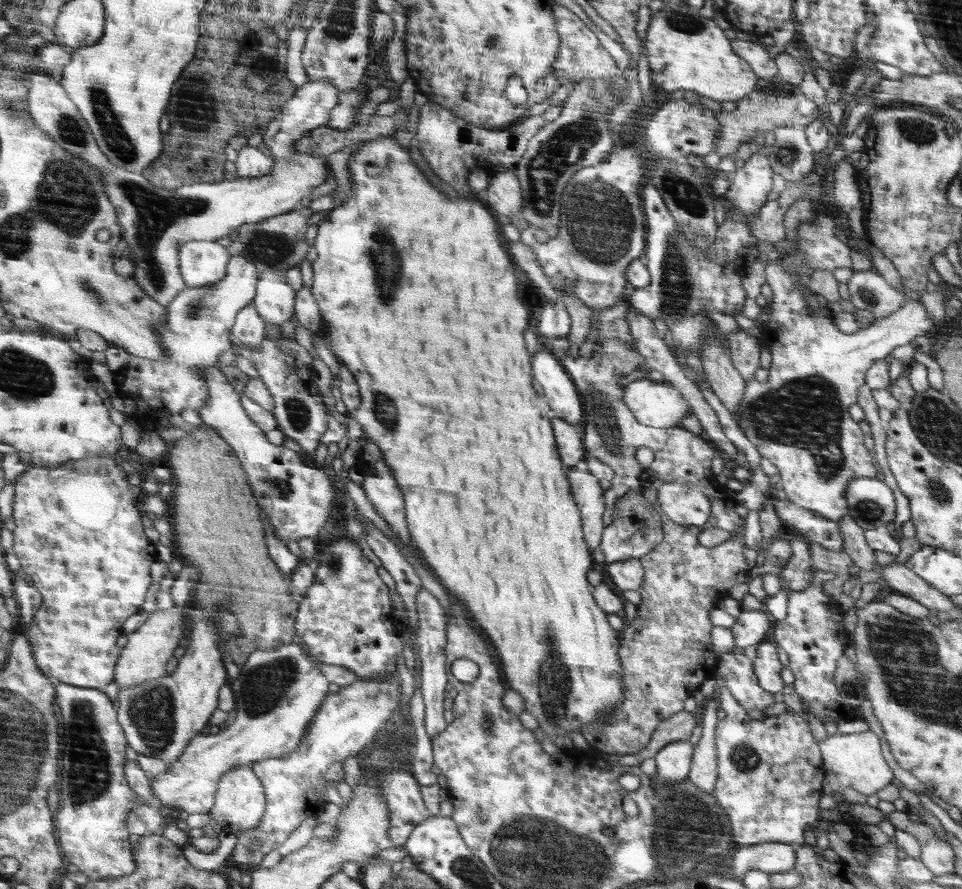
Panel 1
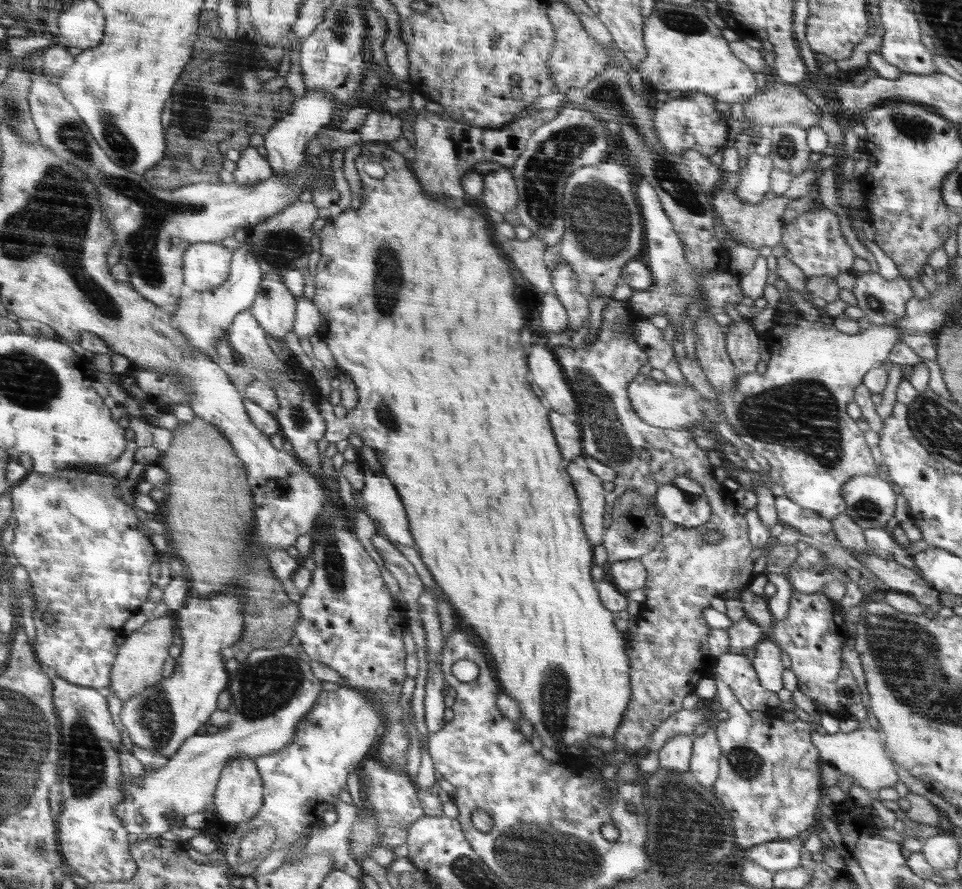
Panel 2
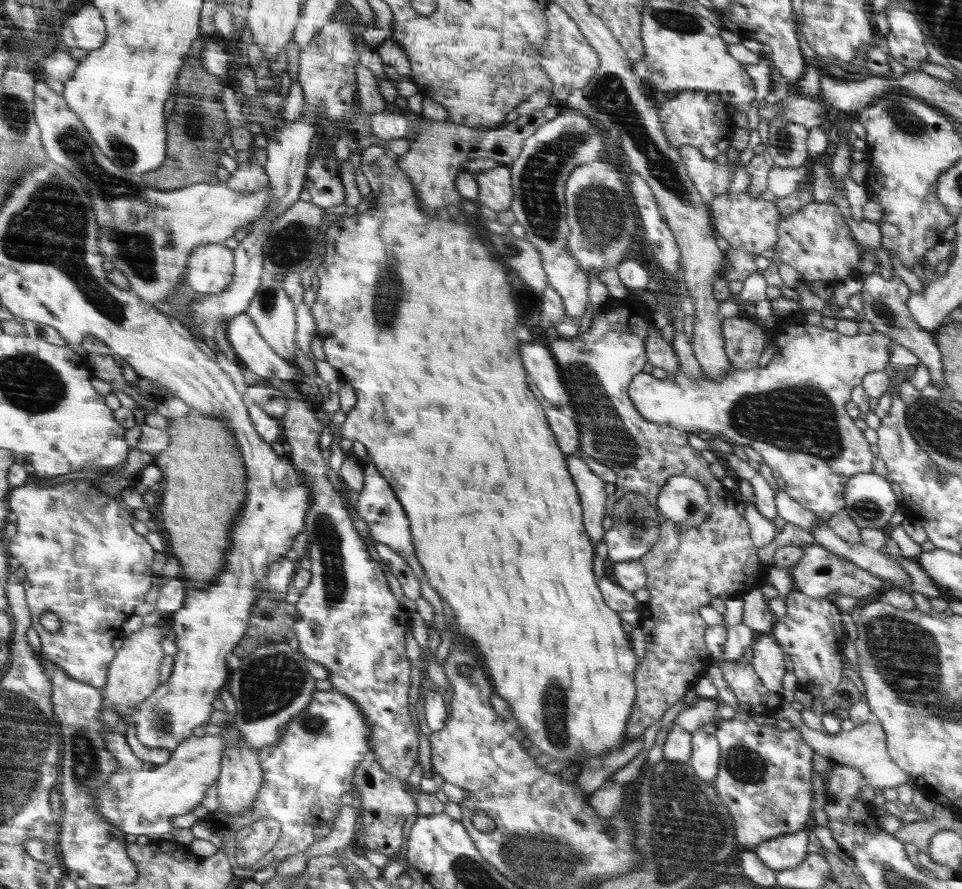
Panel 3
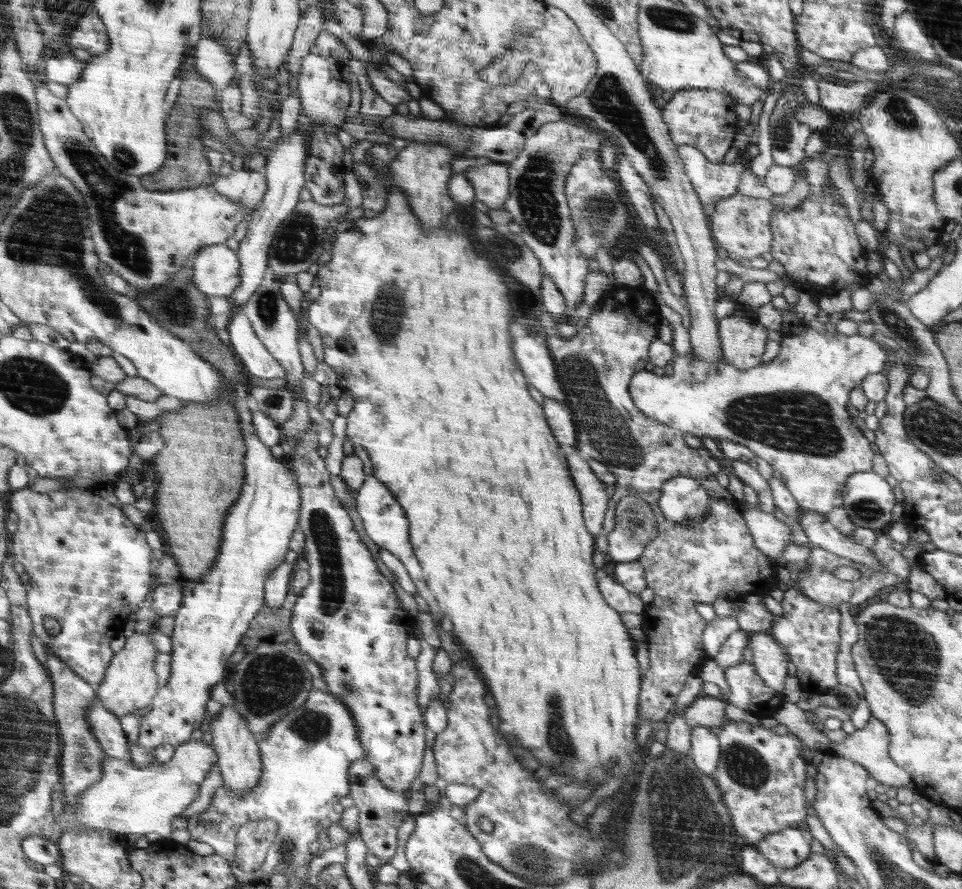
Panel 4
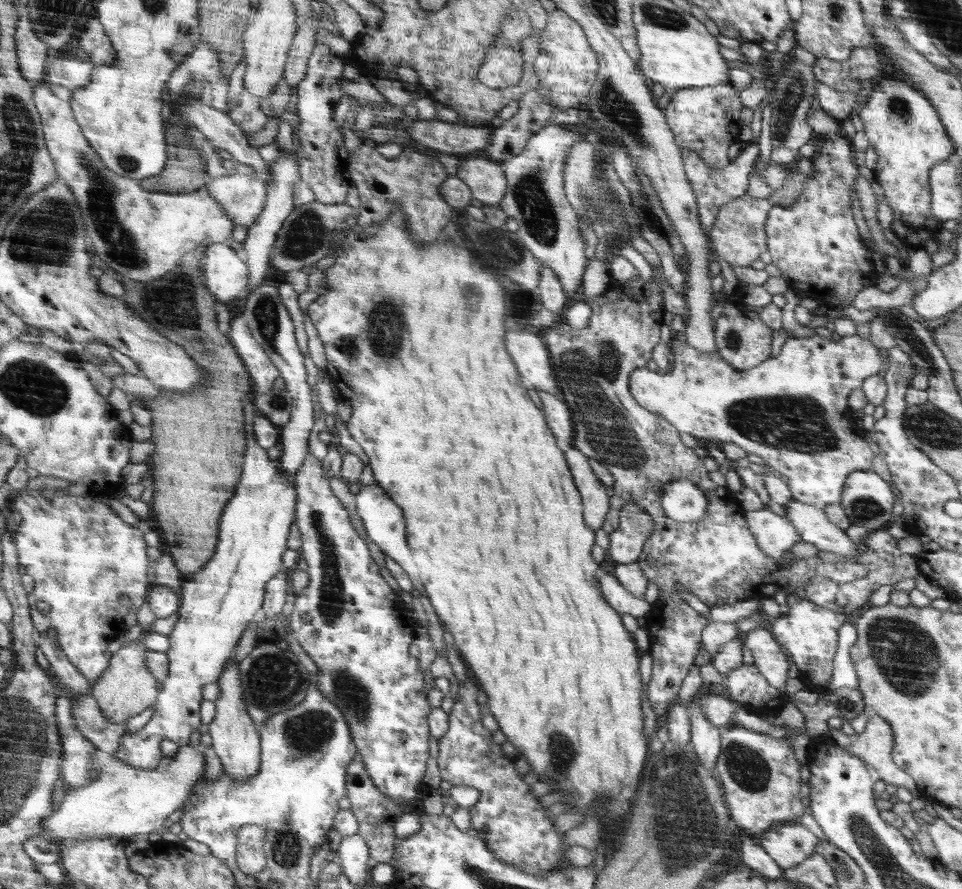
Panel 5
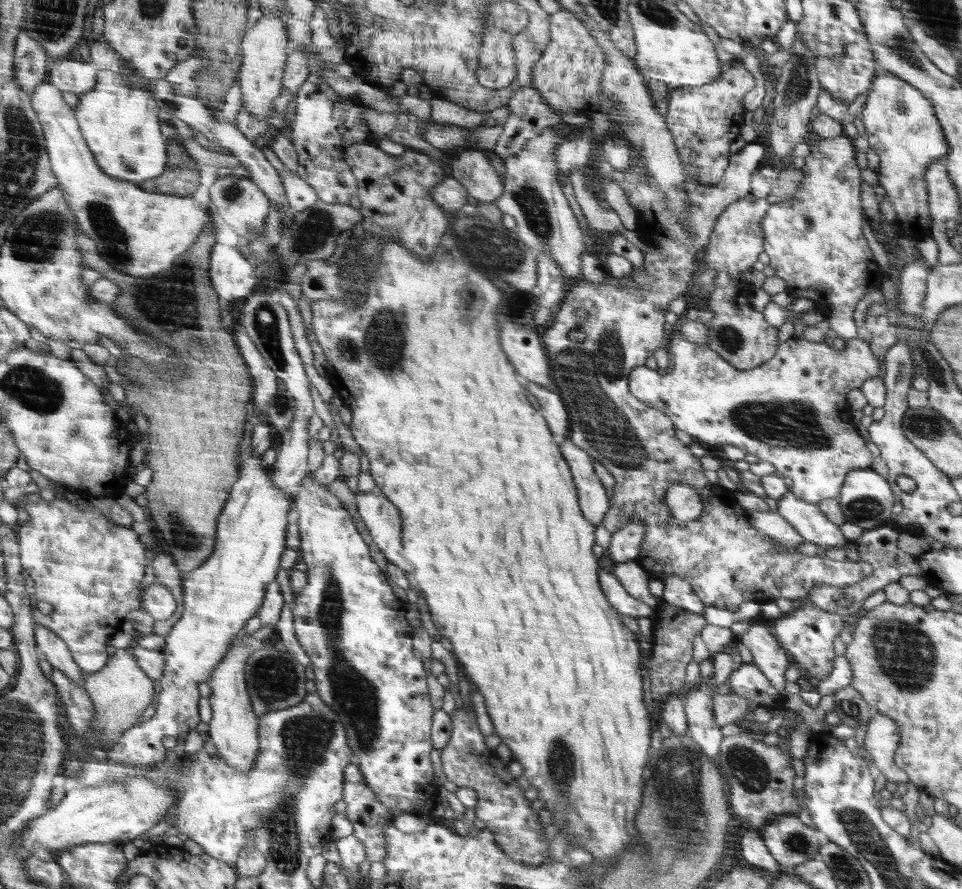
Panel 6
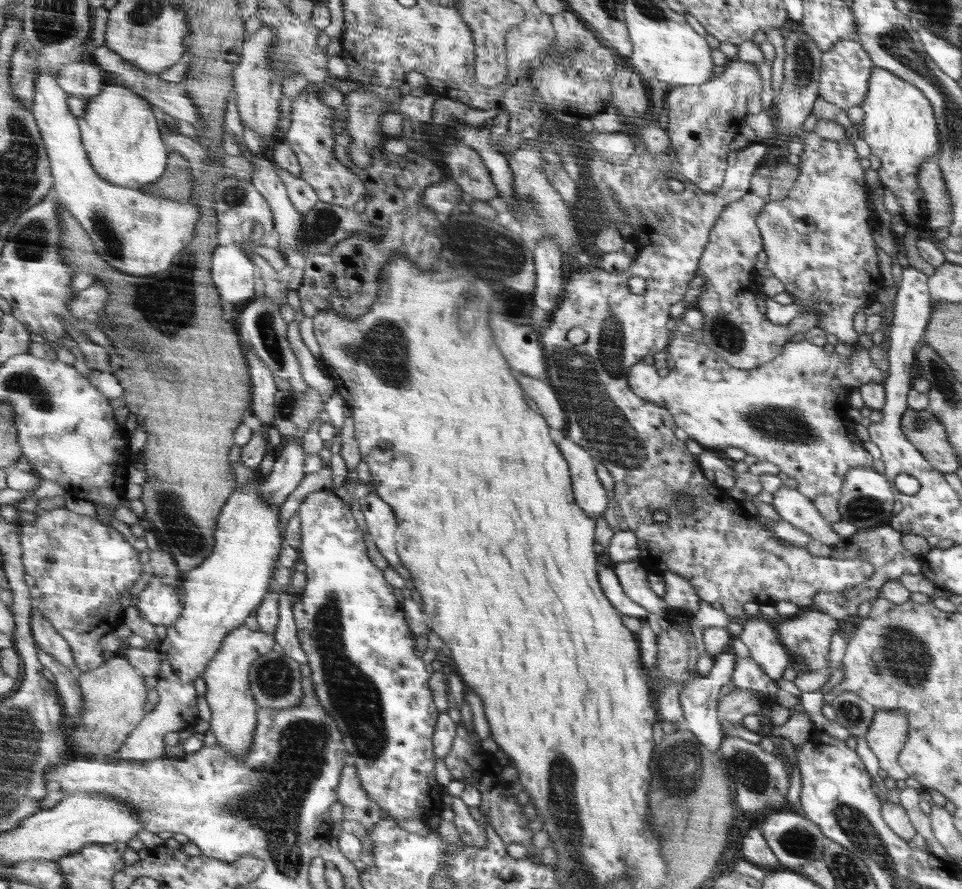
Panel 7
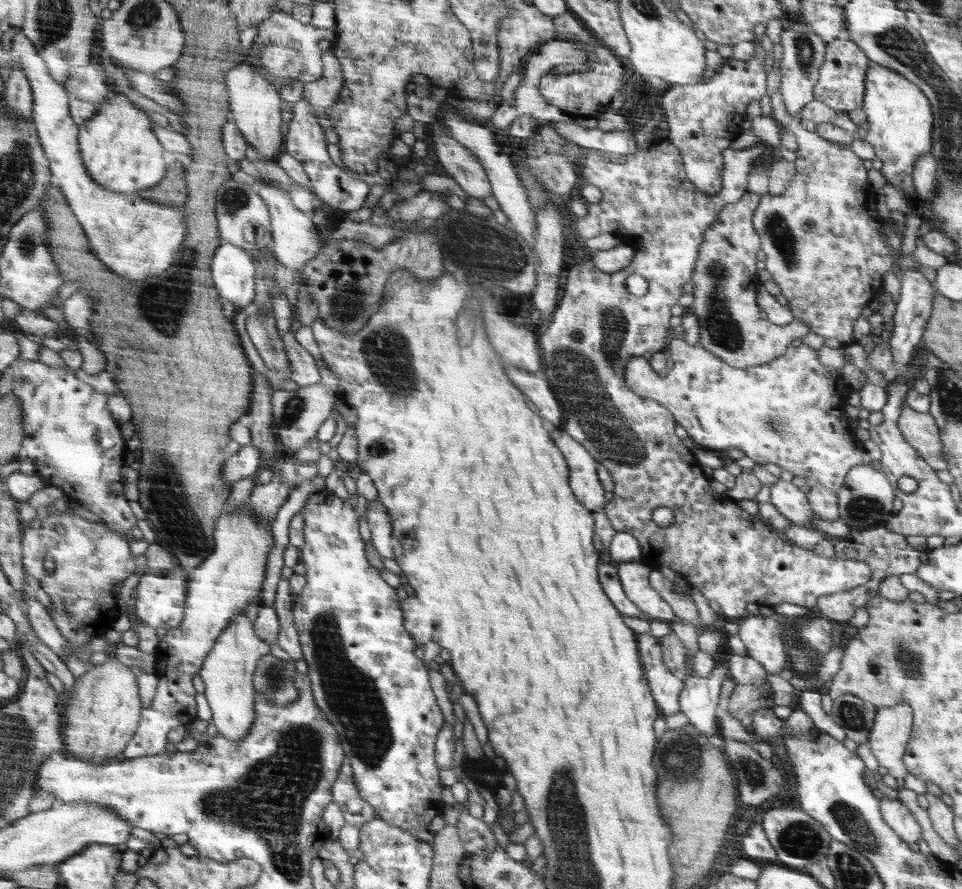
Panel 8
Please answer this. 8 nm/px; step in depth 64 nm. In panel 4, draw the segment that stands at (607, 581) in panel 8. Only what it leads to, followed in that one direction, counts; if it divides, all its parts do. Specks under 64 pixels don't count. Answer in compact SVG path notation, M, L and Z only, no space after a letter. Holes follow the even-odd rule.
M603 574L599 580L599 586L603 598L616 610L644 614L648 604L642 602L638 595L630 593L624 586L621 586L615 578Z

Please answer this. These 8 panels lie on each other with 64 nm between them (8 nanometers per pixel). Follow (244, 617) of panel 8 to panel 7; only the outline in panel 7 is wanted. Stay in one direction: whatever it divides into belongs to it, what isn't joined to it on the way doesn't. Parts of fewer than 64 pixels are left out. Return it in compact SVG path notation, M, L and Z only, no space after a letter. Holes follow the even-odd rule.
M244 623L239 629L229 634L229 637L226 638L216 658L208 666L208 670L203 676L208 688L207 699L213 708L212 732L217 738L217 742L224 745L229 750L229 754L236 755L239 760L247 757L248 750L254 744L255 728L258 724L258 706L255 702L255 695L251 690L250 670L257 658L262 654L271 652L274 644L275 641L272 635L261 633L258 630L252 631L248 624Z

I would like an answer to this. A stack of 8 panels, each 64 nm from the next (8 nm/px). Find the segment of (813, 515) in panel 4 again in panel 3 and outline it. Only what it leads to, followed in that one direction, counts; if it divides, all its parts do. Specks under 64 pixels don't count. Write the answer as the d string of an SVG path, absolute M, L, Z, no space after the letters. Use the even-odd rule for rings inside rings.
M820 524L812 530L815 544L823 546L835 555L847 558L860 568L874 573L885 580L887 588L912 592L911 578L898 561L890 560L880 550L874 550L865 544L849 543L834 534L828 524Z

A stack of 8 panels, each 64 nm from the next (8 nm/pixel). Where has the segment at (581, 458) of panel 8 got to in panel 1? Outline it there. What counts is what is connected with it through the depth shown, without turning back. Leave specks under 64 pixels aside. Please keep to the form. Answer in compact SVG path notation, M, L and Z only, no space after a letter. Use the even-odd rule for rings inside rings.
M585 460L568 470L568 482L572 497L578 505L581 514L582 532L587 545L593 549L600 544L602 532L606 532L607 525L602 518L604 506L604 492L598 484L598 478L587 470Z

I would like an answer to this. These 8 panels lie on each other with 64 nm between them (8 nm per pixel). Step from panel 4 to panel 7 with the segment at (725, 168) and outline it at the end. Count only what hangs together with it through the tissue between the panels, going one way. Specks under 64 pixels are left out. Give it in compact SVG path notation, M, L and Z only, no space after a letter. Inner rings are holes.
M751 142L747 147L728 153L727 170L726 176L723 178L723 186L721 186L721 188L719 188L716 192L704 192L699 188L699 186L696 186L695 183L686 179L685 176L680 172L681 164L679 162L678 155L675 153L673 147L670 147L667 156L671 158L671 176L673 176L674 180L679 180L682 182L682 186L684 186L684 191L682 193L676 193L670 189L668 186L668 180L665 177L665 174L659 171L659 168L657 167L657 160L653 154L634 152L630 157L628 157L628 160L624 164L619 165L608 161L604 157L599 157L598 155L595 157L590 156L586 163L588 165L587 170L590 176L590 182L592 182L593 186L595 186L599 191L600 202L598 202L598 206L596 207L597 220L590 218L590 220L586 221L586 223L579 223L578 229L582 233L594 237L595 234L606 227L605 224L609 224L609 220L611 220L611 218L613 218L615 222L622 224L622 226L624 226L624 224L628 224L628 226L632 228L632 232L630 232L630 236L628 236L626 239L635 244L635 247L638 250L638 258L636 258L636 260L634 260L625 271L620 271L617 273L611 273L601 269L599 270L598 268L570 271L568 284L564 286L564 300L560 303L560 308L551 314L549 320L544 324L544 327L540 333L540 341L541 345L543 346L548 380L552 380L552 388L558 391L560 404L562 405L564 414L566 414L566 418L568 418L568 438L572 438L573 441L576 441L576 444L584 446L584 450L586 450L586 452L588 452L588 454L594 458L597 464L602 464L608 470L608 472L610 472L612 479L615 481L614 498L612 498L611 504L607 506L607 510L603 514L603 517L605 518L609 528L614 533L630 530L636 534L639 542L639 550L642 552L642 554L637 556L636 560L638 560L649 573L663 575L664 572L675 572L676 574L679 574L682 576L682 578L686 578L686 580L690 582L692 587L694 587L697 596L701 600L719 606L728 616L732 617L744 617L744 604L748 602L756 602L756 604L762 606L763 604L776 605L780 601L787 601L797 604L798 607L810 606L812 605L812 599L816 598L816 595L820 594L820 591L828 591L828 593L836 593L836 591L838 591L838 593L845 592L848 589L859 586L862 582L866 581L867 578L870 578L874 572L874 567L872 567L872 565L862 557L856 559L844 558L844 560L842 560L833 558L831 556L813 555L805 547L799 546L794 546L794 552L792 552L790 545L788 545L788 548L786 548L784 544L776 542L776 537L770 536L770 532L768 532L768 530L760 530L760 522L758 522L756 514L748 513L748 506L744 506L745 501L737 498L736 495L732 494L732 492L729 490L720 489L716 482L712 481L712 478L708 478L708 474L704 474L704 466L700 466L700 458L697 458L696 454L692 454L692 450L688 450L688 442L682 441L680 438L676 437L676 428L678 427L677 422L676 419L673 418L673 416L668 412L668 409L658 406L656 403L648 402L646 399L640 398L639 395L631 390L631 385L627 381L628 376L630 376L631 368L637 362L642 361L644 356L648 356L648 354L654 355L666 348L668 338L670 338L670 332L668 332L668 328L666 328L668 318L670 318L670 316L668 316L670 307L673 304L676 304L676 302L680 302L680 300L684 298L684 292L688 290L688 282L690 282L694 276L698 276L696 274L696 270L698 270L698 268L696 268L696 266L698 266L698 258L700 258L700 254L702 254L702 248L706 248L710 229L714 226L714 224L716 224L716 221L719 220L719 216L722 214L727 205L739 201L746 193L749 192L752 174L754 174L754 170L758 168L758 162L762 160L762 156L764 156L764 154L766 154L766 144L756 142ZM631 276L641 276L644 278L644 280L646 280L646 296L637 296L630 291L628 287L628 280L630 280ZM576 326L583 328L586 331L586 334L588 334L588 337L583 344L571 344L568 339L566 339L566 334L568 334L572 328L576 328ZM678 493L682 493L682 495L690 497L690 501L694 501L694 514L692 514L692 516L684 516L684 514L680 514L680 512L678 512L679 508L677 507L676 500L674 500L674 497L676 497ZM662 509L663 512L665 512L665 514L668 516L668 521L658 523L654 521L653 515L655 512L657 512L657 510L661 510L662 512Z

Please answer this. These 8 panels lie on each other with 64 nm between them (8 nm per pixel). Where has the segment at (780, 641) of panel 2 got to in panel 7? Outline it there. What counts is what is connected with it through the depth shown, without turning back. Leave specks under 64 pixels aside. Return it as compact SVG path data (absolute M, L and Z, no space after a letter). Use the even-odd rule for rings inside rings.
M806 610L799 611L795 616L777 620L776 630L781 643L789 654L800 656L806 666L805 672L817 671L829 665L830 645L832 635L840 632L840 619L832 618L822 611Z

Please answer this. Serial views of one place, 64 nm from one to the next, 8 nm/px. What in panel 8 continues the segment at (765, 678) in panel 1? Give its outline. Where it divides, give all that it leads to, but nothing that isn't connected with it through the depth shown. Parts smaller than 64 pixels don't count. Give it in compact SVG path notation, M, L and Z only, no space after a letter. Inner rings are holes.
M779 614L744 616L738 625L738 636L747 648L749 657L760 662L768 674L779 674L786 666L786 632L797 621L800 619Z

